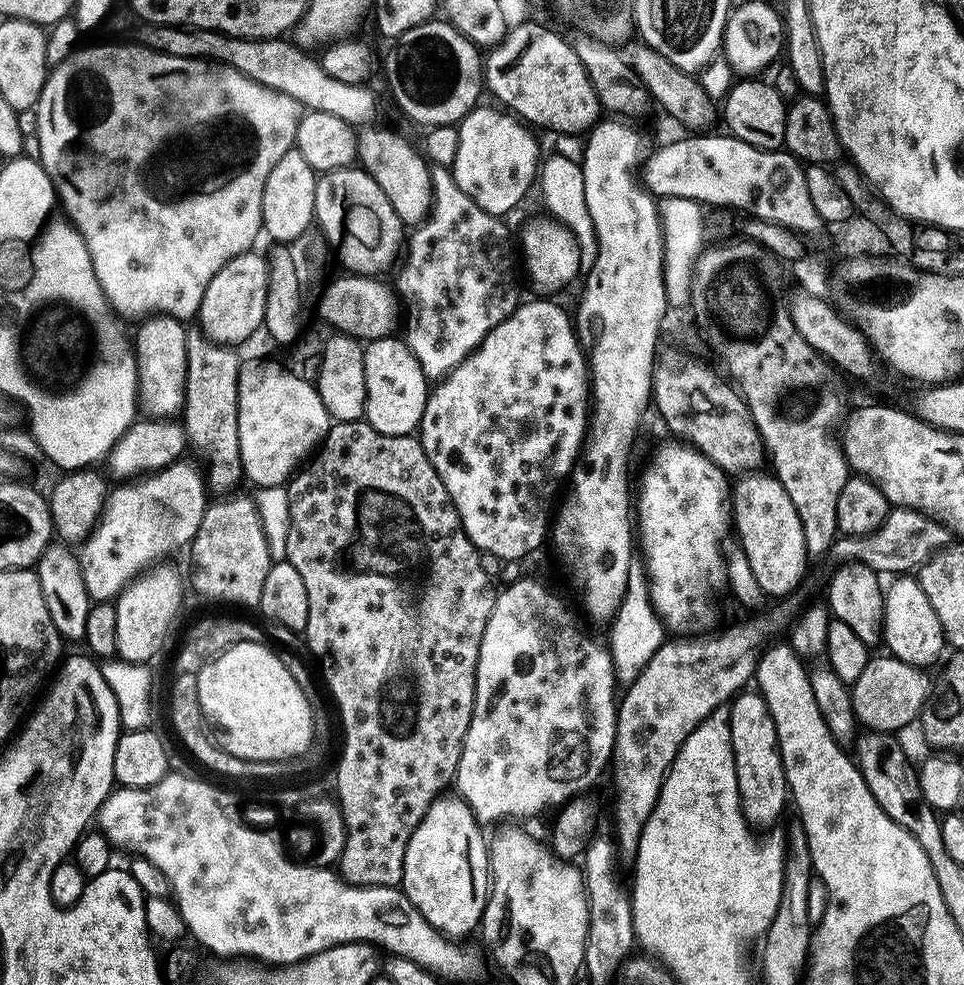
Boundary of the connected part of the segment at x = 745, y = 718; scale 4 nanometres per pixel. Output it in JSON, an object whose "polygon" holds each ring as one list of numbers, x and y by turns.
{"polygon":[[741,690,730,704,728,725,732,739,734,766,740,791,740,806,753,825,772,824,784,812,784,803,790,800,788,779,780,753,778,730,774,718,758,690]]}

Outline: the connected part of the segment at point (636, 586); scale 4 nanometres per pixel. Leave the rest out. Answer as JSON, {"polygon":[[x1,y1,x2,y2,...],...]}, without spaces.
{"polygon":[[633,558,630,562,623,602,612,619,615,622,610,632,610,642,608,641,612,668,615,670,615,676,619,683,629,684,636,680,637,674,647,666,651,656,657,652,666,638,662,630,663,621,658,617,651,604,650,582,645,563,641,559]]}

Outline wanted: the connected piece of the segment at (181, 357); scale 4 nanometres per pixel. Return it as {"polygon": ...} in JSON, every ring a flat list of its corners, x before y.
{"polygon":[[152,314,139,321,140,329,134,332,136,354,136,383,138,404,149,417,170,418,184,406,184,383,188,365,186,328,174,316]]}

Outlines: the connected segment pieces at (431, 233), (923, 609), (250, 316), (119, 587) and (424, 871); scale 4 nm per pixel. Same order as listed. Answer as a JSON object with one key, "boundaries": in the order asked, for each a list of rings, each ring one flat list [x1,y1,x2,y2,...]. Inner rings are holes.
{"boundaries":[[[433,167,432,175,432,209,428,213,426,219,419,226,411,229,410,235,406,240,406,254,408,257,404,260,404,265,400,268,400,273,396,276,396,288,400,291,400,296,404,299,404,304,408,307,408,338,406,337,406,345,412,352,414,358,419,362,425,377,443,378,458,367,463,360,470,355,482,342,482,338,486,338,486,334,490,334,490,330,494,330,494,326,498,326,498,322,502,322,506,317,514,311,518,306,516,300,516,268,512,265,512,244,508,241,508,228,505,222,499,216,491,216,486,210,482,210,474,201,464,193,456,184,456,179,452,176,451,171,447,167]],[[904,574,896,580,892,585,887,585,884,595,884,609,882,619,882,640,886,645,887,651,891,655,898,657,902,662,914,664,917,666,929,666,940,656,940,651,946,648,944,639,944,631,938,622,938,614,934,614,934,606,930,606,930,602,926,598,926,594,920,588,919,579,913,578,911,575]],[[256,250,243,252,235,256,206,286,206,294,200,303,198,313,199,327,203,335,219,346,237,346,248,340,257,331,261,331,266,310,266,294,268,293,268,262]],[[179,458,164,468,157,468,139,478,120,482,116,489,107,493,104,510,100,514,98,523,78,548,78,565,80,577,89,597,96,602,112,602,141,574,147,573,151,564,167,558,171,552,179,548,187,549,193,538,198,534,198,526,204,517,206,499,204,488,206,480,192,464,187,464,184,458]],[[441,795,434,801,406,846,402,891,412,907,424,915,426,922,433,924,449,938,460,938,456,936,464,936,475,928,477,931,478,925,483,921,490,891,490,848,486,840,484,844,484,836,480,833,481,825,468,805,459,795,448,795]]]}

